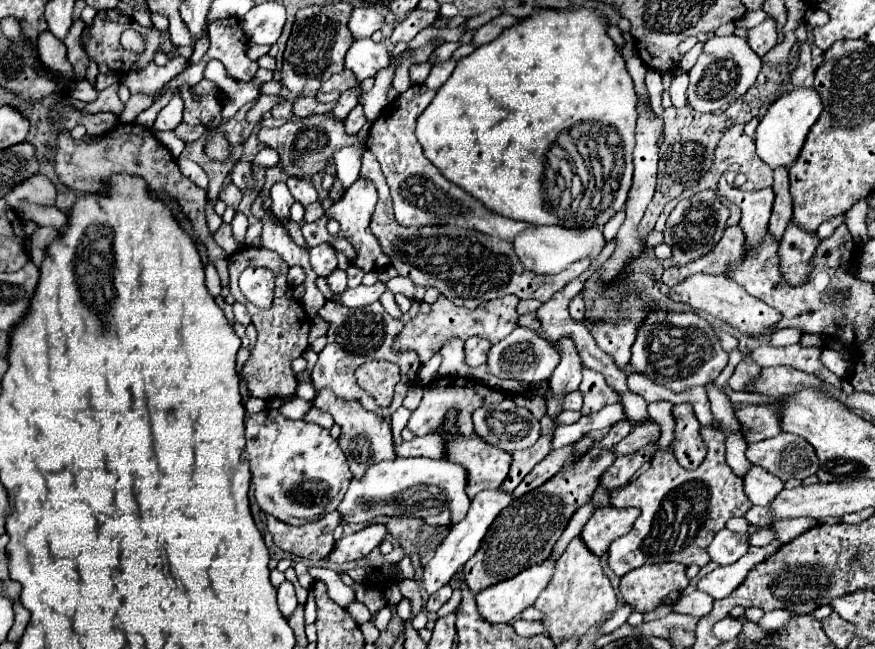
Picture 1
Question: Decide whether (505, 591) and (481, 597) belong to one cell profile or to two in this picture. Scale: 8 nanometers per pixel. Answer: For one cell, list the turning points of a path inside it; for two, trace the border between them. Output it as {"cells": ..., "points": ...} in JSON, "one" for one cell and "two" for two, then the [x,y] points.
{"cells":"one","points":[[493,591]]}

